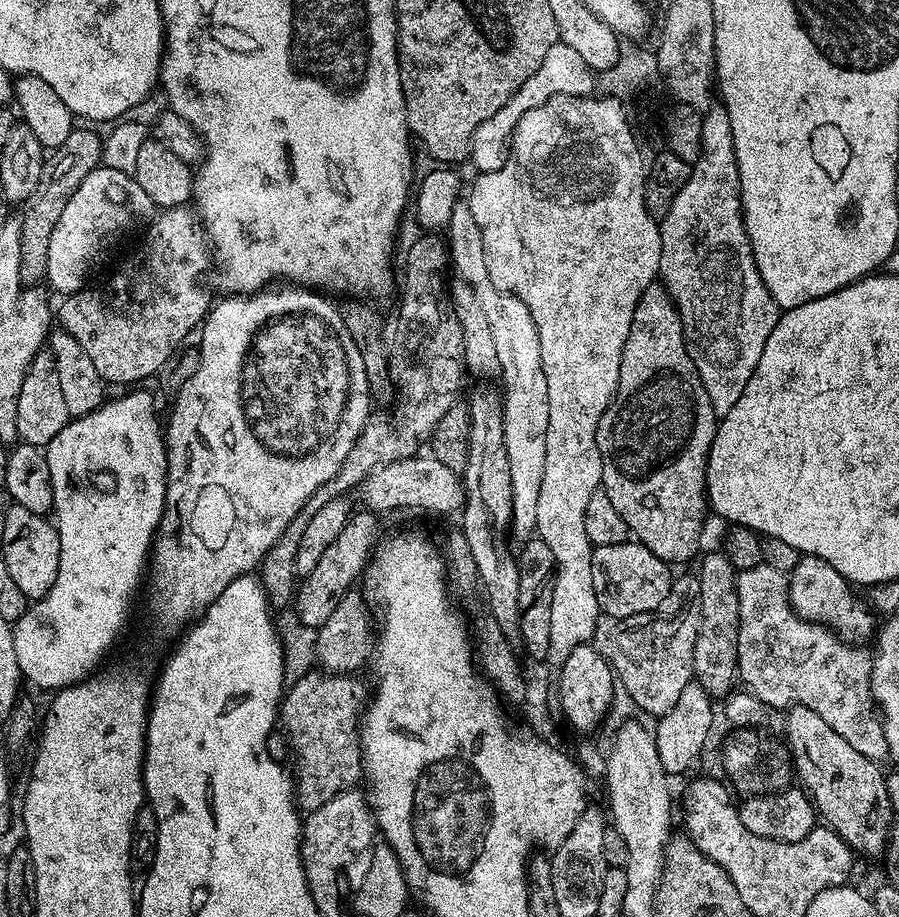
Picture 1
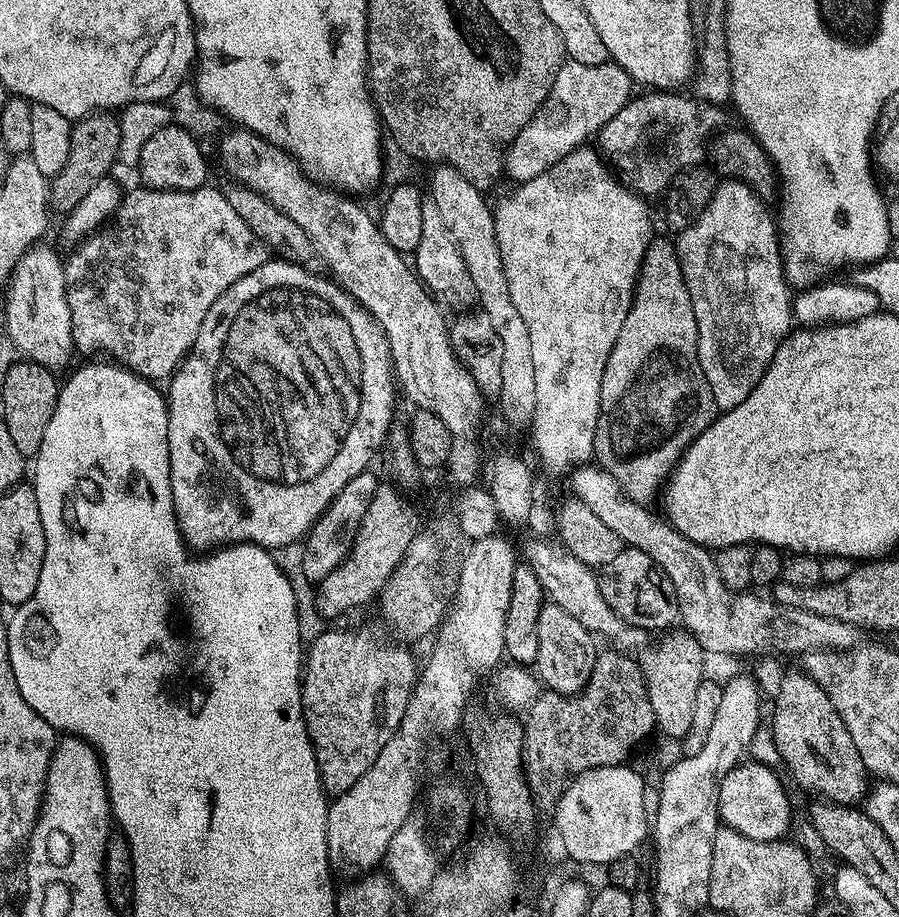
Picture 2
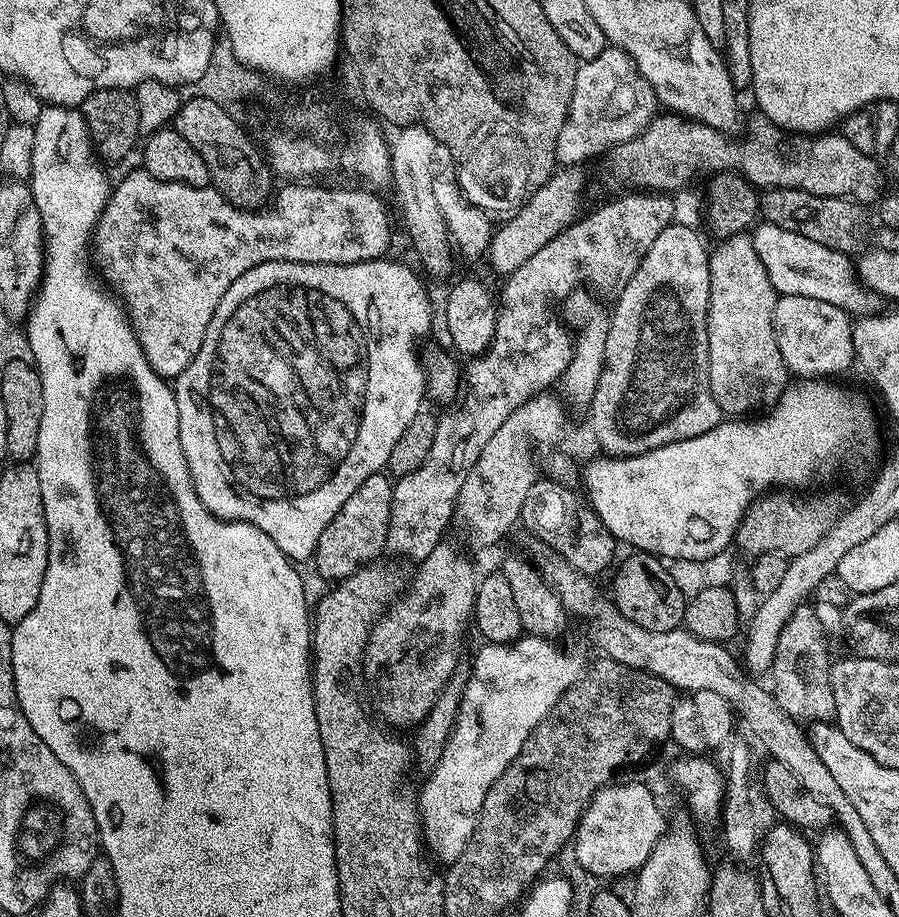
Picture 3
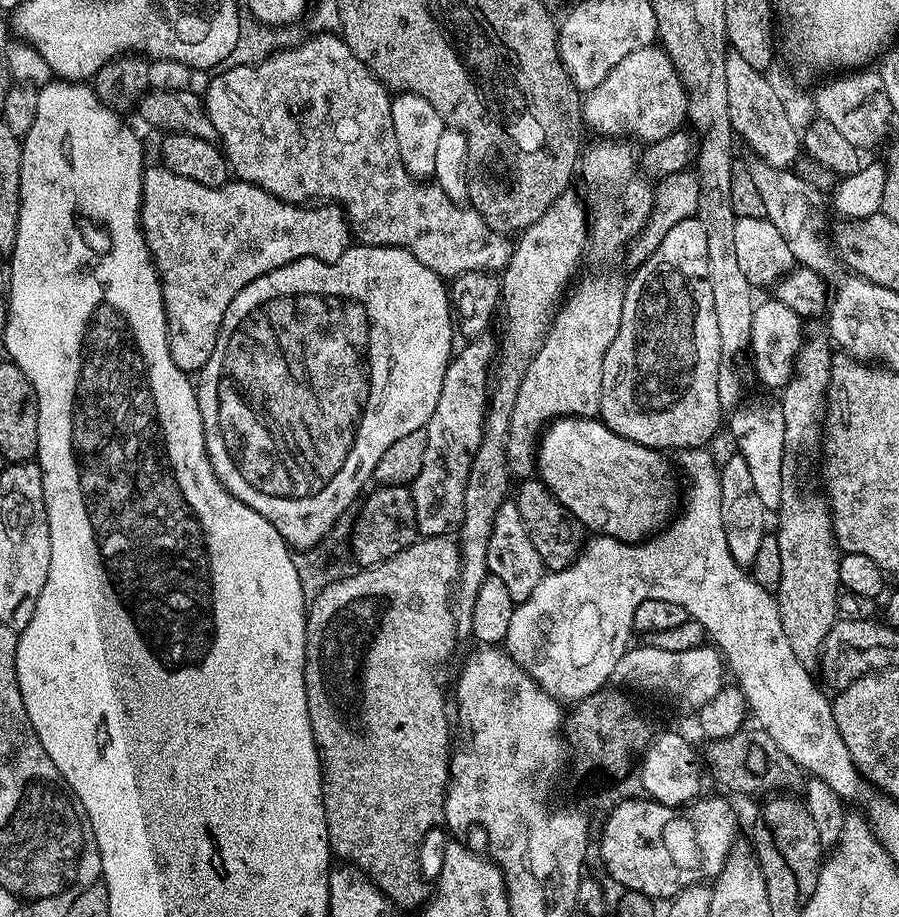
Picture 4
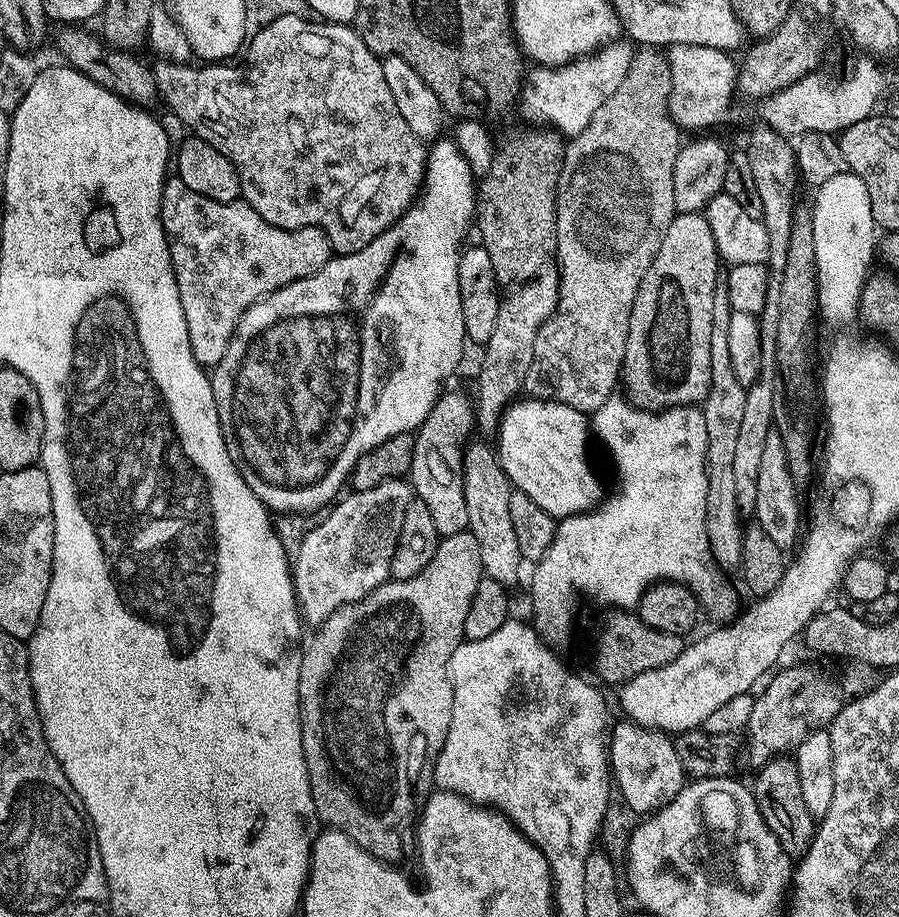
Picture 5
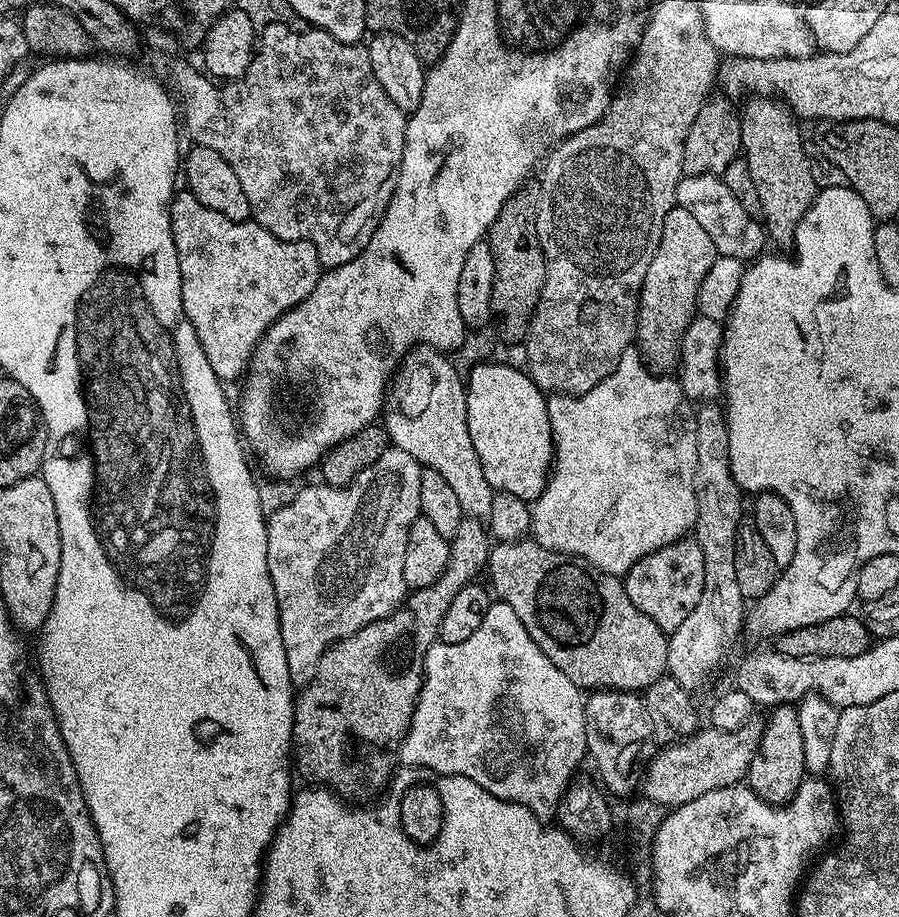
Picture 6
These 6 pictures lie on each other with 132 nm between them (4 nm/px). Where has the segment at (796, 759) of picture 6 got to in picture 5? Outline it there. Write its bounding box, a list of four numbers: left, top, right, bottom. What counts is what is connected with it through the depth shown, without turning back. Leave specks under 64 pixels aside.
[751,755,818,858]

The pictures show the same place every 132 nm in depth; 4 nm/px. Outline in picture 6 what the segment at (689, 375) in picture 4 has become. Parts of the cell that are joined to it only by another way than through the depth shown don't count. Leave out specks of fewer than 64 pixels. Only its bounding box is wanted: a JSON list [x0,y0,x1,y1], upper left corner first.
[635,206,717,373]

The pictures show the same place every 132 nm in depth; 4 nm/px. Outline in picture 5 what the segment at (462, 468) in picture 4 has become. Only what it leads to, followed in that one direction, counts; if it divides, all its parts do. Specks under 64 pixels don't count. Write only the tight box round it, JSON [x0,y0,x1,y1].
[410,390,474,537]

